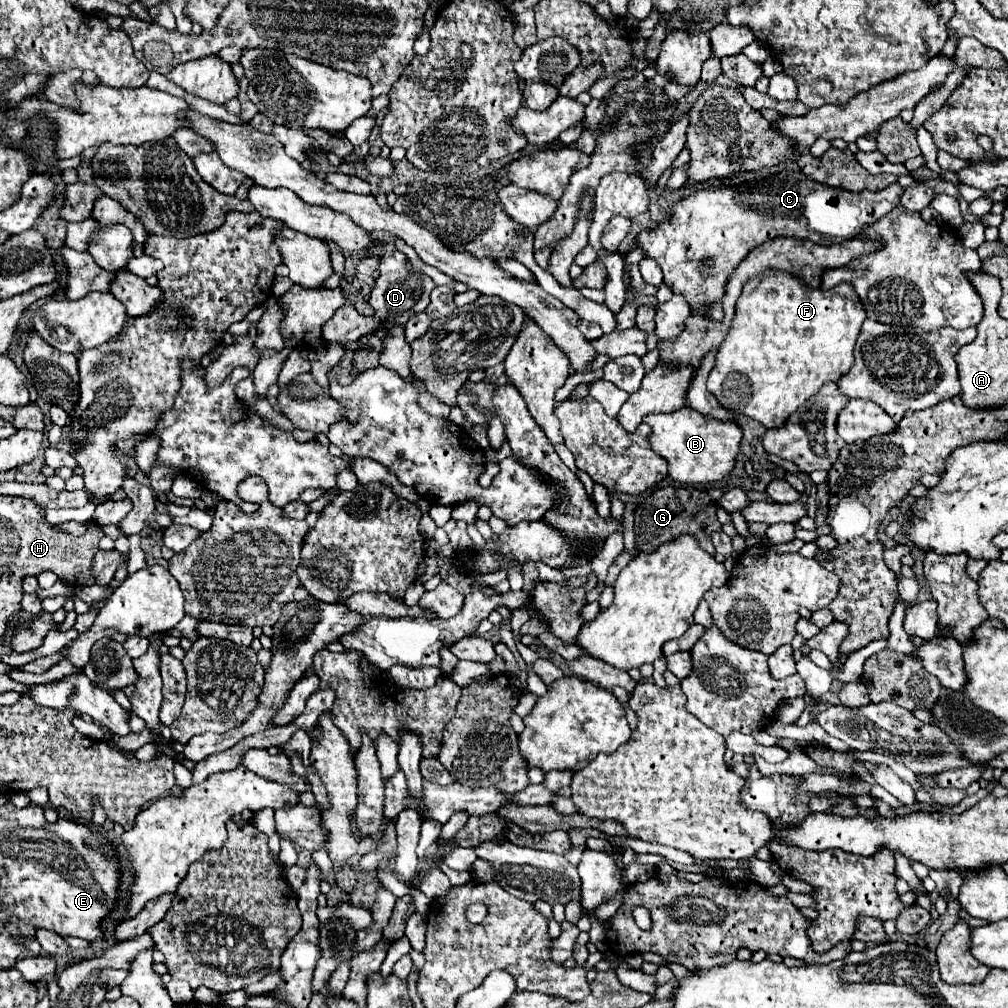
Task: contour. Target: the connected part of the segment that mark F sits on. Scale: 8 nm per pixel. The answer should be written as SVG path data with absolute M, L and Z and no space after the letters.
M765 271L763 277L753 277L743 285L737 301L731 329L717 353L717 367L709 373L707 389L731 413L743 413L767 429L781 427L787 415L795 413L819 387L827 381L837 381L853 367L853 347L867 313L851 283L833 289L811 289L799 277L785 271Z

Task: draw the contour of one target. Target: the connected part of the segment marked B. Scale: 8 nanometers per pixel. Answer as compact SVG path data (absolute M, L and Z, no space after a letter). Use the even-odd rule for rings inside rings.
M689 407L673 413L647 415L643 421L651 427L651 449L669 463L671 479L679 483L717 483L735 467L735 457L743 435L737 423L723 423L713 417L699 415Z

